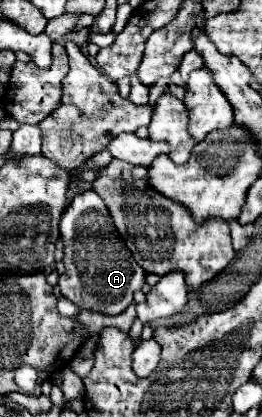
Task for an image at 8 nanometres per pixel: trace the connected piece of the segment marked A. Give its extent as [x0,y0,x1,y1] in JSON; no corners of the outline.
[59,190,145,316]

